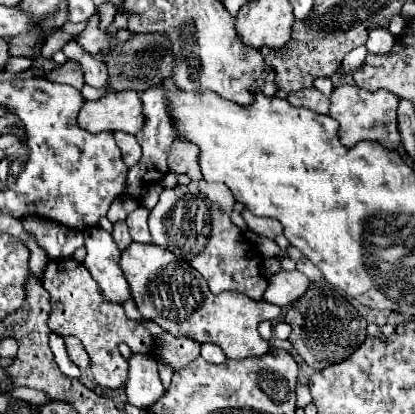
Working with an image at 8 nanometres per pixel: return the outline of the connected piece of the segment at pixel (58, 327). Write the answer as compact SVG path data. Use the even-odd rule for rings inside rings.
M52 260L42 278L42 286L50 294L52 312L48 318L48 326L52 332L64 336L76 336L82 340L86 352L90 354L92 366L90 372L96 380L96 384L104 388L120 388L126 382L126 360L120 356L116 346L125 343L133 353L151 352L154 344L154 336L134 320L128 320L122 306L108 304L98 294L98 284L92 280L90 272L84 268L84 264L76 260Z

